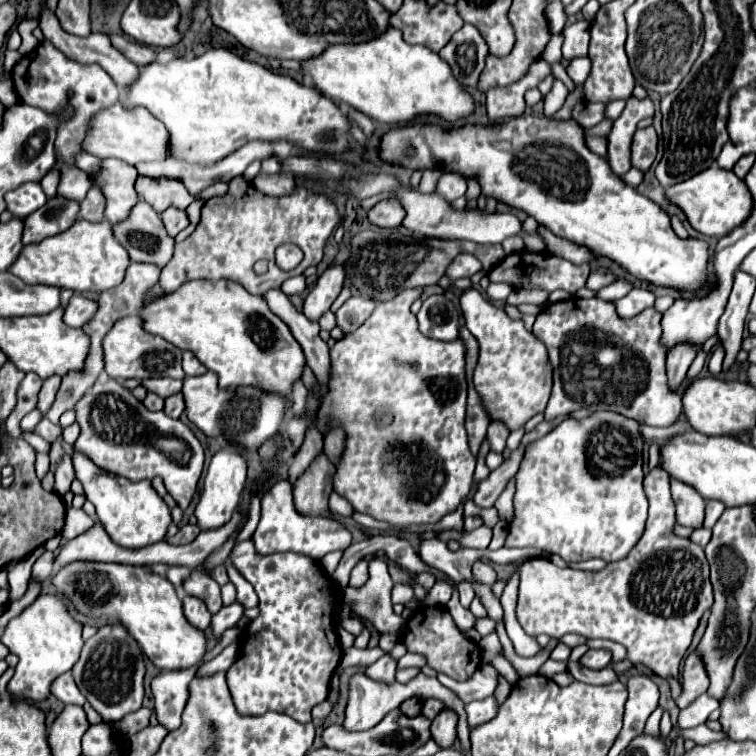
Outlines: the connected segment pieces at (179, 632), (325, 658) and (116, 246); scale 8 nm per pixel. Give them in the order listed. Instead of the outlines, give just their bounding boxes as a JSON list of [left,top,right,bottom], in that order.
[[53,562,209,670],[227,540,341,724],[9,218,129,294]]

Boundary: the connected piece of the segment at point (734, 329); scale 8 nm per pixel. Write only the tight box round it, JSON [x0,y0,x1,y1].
[717,270,755,372]

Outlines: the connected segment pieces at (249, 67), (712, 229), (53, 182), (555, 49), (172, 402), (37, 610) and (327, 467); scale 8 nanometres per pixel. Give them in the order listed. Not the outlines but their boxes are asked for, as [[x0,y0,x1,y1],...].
[[123,50,351,164],[667,166,753,238],[39,168,59,196],[541,34,564,63],[163,392,185,418],[1,594,83,700],[293,452,335,518]]

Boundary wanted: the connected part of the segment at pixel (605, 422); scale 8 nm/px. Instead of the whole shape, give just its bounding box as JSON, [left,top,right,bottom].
[507,412,647,562]

